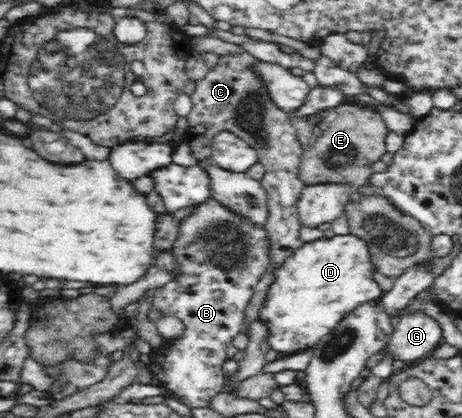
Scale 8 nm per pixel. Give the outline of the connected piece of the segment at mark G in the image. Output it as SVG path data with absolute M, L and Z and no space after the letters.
M423 312L406 314L393 327L388 342L368 359L368 368L375 367L386 358L411 366L426 359L443 343L440 325Z

